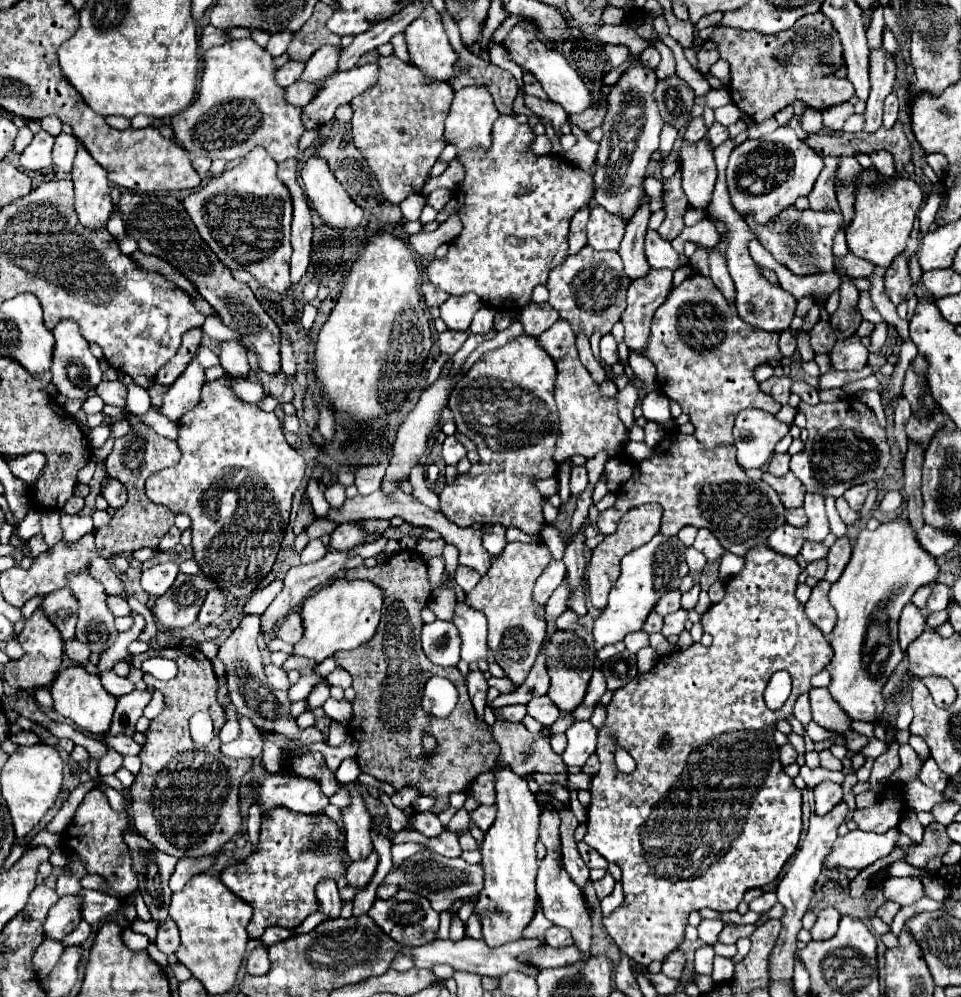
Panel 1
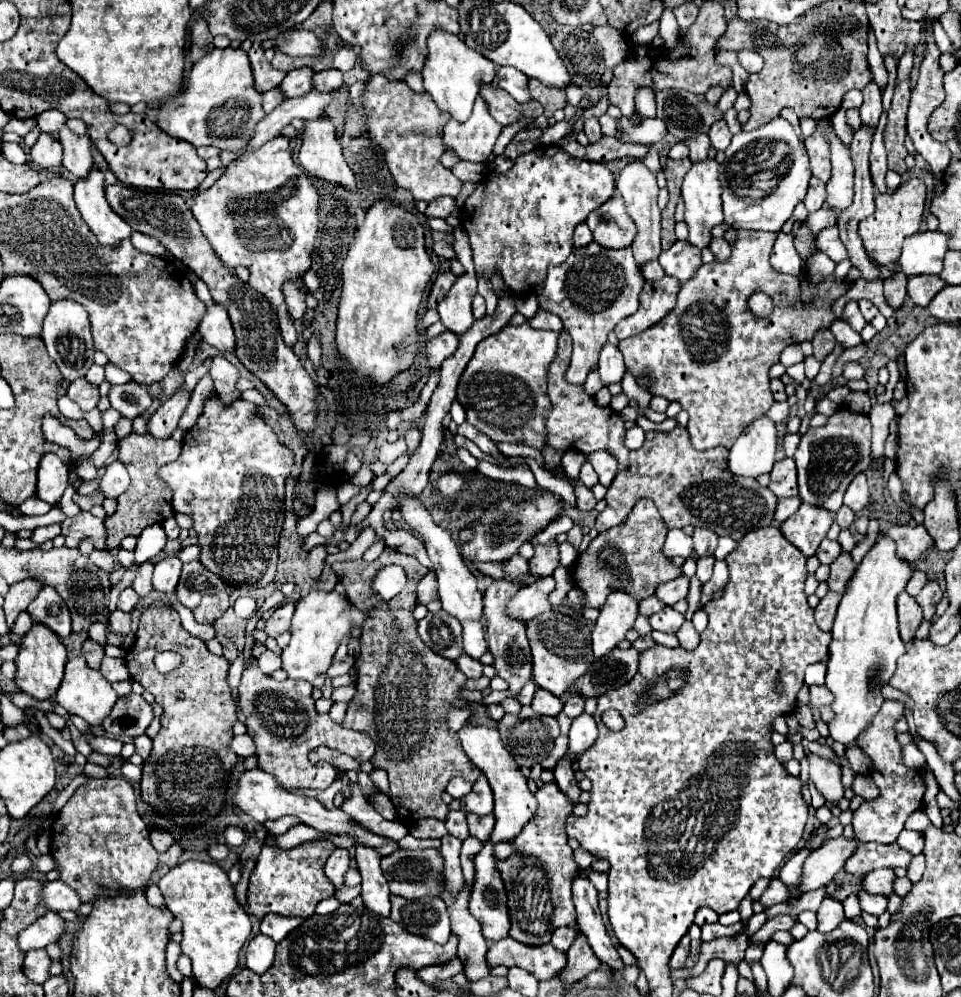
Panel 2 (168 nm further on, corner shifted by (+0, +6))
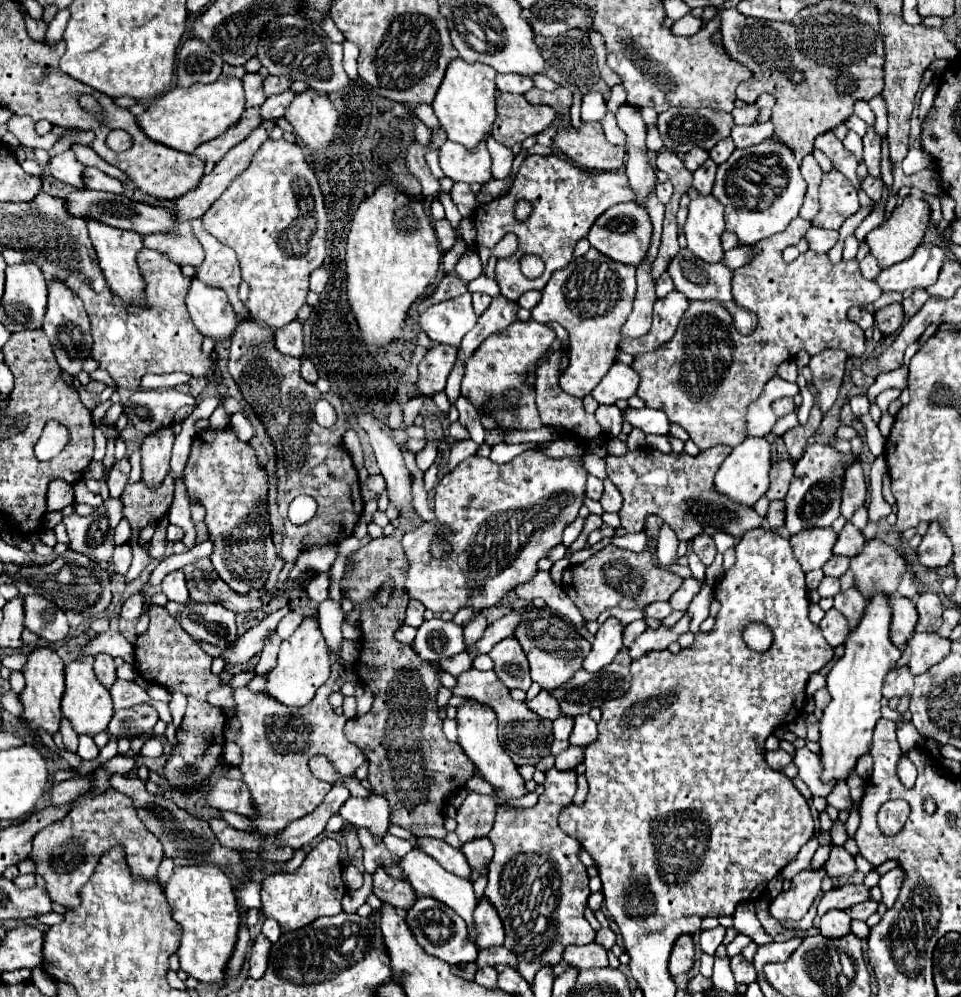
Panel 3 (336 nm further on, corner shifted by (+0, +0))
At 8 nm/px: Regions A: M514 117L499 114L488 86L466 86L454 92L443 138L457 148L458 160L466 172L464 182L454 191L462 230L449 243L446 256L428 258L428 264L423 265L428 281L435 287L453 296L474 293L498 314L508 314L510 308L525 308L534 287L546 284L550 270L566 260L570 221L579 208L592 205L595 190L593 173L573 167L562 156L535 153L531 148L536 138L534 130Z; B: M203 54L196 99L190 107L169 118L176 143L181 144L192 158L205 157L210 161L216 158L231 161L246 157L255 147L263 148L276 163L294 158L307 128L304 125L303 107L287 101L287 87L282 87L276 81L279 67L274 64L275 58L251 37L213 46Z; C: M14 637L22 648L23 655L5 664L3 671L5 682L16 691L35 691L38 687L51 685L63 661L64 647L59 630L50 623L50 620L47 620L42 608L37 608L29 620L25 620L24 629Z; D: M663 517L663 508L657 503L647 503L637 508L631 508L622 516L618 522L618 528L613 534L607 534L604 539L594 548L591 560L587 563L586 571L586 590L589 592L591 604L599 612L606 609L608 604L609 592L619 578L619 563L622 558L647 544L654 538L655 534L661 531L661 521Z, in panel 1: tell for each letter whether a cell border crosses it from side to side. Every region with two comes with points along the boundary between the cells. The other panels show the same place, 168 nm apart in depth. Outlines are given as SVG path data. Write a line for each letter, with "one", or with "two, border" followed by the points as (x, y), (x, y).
A: two, border (500, 114), (491, 127), (490, 144), (487, 148), (475, 146), (459, 152)
B: one
C: one
D: one

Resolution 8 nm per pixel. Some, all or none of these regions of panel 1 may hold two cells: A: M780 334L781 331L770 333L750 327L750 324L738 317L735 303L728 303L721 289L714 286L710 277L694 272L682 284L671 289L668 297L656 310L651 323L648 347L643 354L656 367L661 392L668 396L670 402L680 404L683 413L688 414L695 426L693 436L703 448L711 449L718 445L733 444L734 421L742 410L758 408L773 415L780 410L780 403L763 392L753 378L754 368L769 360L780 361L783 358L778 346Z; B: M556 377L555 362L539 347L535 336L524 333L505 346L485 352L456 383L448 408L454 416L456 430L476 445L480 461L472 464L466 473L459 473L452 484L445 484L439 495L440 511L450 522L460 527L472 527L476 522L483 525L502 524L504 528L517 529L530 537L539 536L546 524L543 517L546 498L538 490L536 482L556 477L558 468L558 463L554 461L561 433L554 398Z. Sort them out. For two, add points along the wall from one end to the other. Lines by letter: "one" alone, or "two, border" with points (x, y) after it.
A: one
B: one

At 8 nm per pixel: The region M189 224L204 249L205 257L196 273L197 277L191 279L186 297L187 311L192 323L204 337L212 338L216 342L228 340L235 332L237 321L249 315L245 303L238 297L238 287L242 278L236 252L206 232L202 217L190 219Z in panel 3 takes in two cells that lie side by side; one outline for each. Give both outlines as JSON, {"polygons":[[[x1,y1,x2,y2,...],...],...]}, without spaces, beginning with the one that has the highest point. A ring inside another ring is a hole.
{"polygons":[[[202,217,190,219,189,224,205,253,200,269,196,273,197,277,204,284,227,292,228,301,233,306,238,320,247,317,249,311,238,297,238,287,242,278,236,252,206,232]],[[198,277,193,278,186,297,186,307,192,323,204,337,220,342,220,340,228,340,235,332,238,319,233,306,228,301,226,291,206,285]]]}

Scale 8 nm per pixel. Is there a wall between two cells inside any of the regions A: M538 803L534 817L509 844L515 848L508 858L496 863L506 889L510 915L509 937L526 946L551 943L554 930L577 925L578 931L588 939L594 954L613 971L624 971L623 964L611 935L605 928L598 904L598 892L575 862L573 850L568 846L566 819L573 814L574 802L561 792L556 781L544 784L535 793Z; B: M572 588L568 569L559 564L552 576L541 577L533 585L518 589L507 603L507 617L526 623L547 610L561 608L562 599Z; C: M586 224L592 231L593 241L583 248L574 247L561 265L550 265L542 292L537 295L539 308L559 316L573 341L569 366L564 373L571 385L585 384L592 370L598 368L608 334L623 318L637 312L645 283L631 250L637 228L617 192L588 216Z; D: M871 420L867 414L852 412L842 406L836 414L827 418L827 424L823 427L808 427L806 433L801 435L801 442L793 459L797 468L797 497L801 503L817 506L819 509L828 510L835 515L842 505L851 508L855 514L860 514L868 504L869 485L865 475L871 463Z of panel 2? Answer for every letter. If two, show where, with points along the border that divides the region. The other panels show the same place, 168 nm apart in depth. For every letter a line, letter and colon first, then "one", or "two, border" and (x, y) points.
A: two, border (581, 874), (572, 881), (572, 901), (577, 924)
B: two, border (552, 575), (555, 588), (548, 595), (548, 600), (553, 608)
C: two, border (593, 241), (595, 240), (603, 247), (615, 249), (630, 247)
D: two, border (864, 473), (860, 472), (847, 486), (842, 496), (843, 504)

